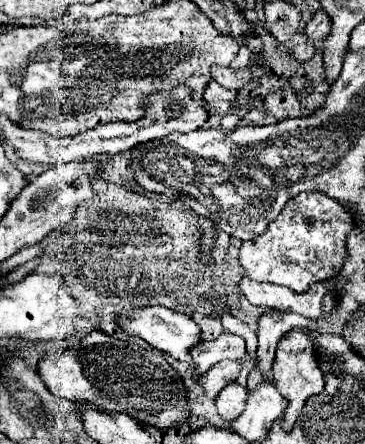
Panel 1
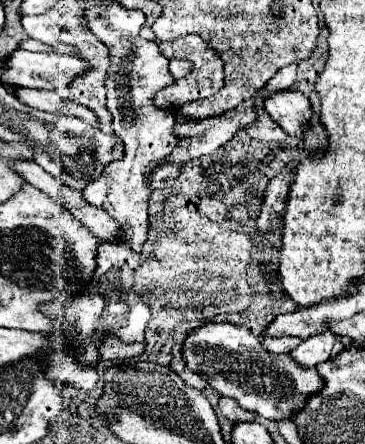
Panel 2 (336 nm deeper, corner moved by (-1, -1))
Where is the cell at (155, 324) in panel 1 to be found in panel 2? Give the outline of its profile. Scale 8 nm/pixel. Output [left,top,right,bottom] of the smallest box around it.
[183,322,323,420]

